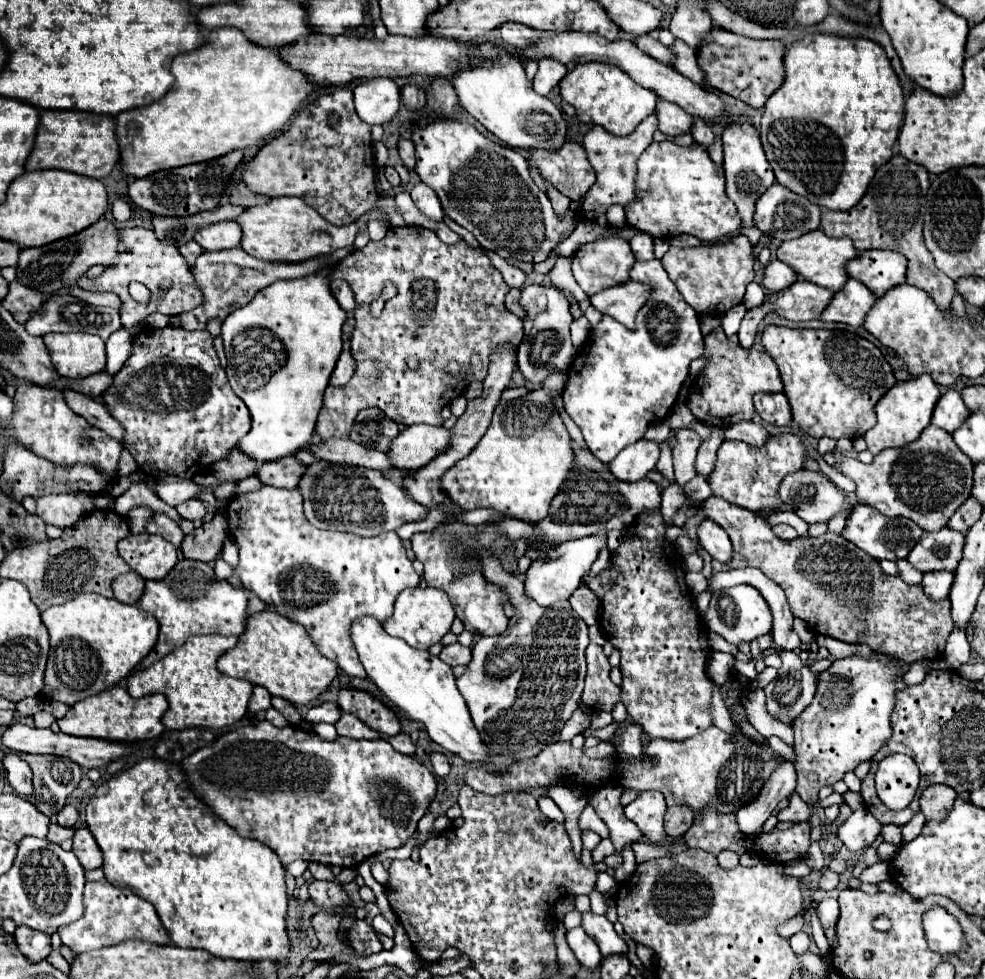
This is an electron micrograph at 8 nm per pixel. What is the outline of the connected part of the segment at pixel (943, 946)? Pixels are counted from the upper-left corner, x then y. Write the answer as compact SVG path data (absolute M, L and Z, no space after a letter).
M935 908L923 915L923 926L929 946L939 954L961 950L961 926L945 909Z

